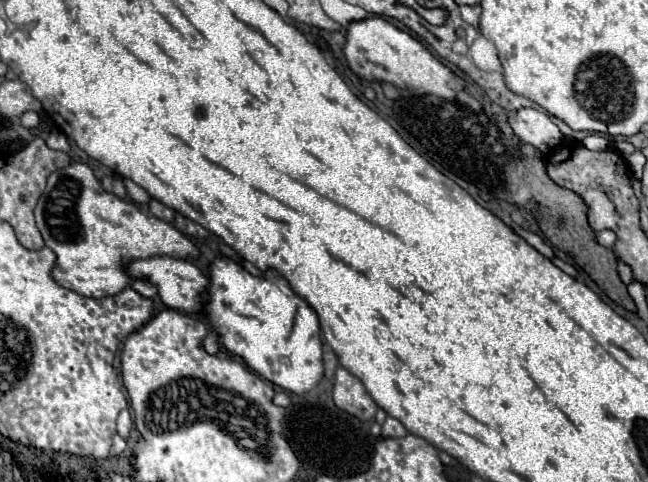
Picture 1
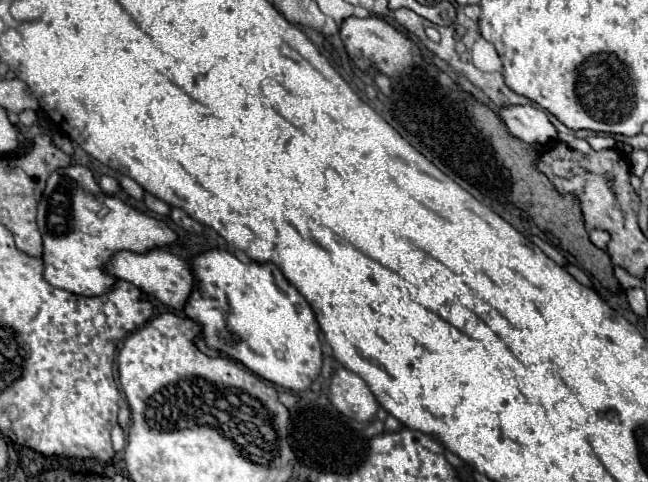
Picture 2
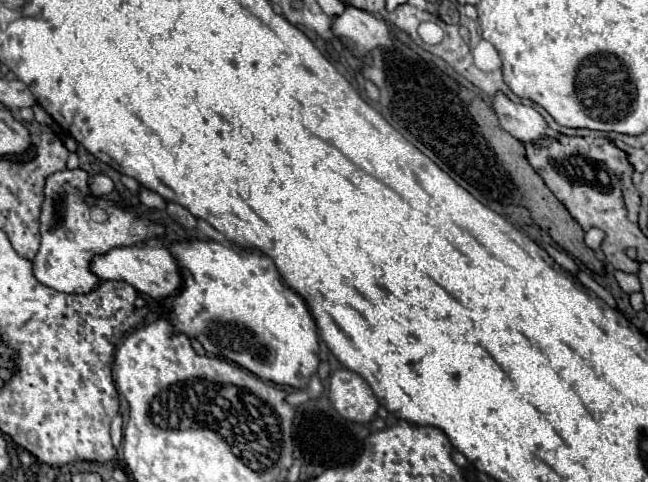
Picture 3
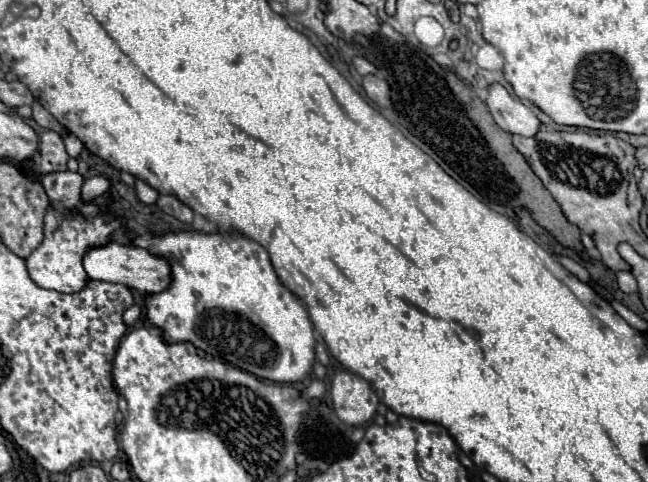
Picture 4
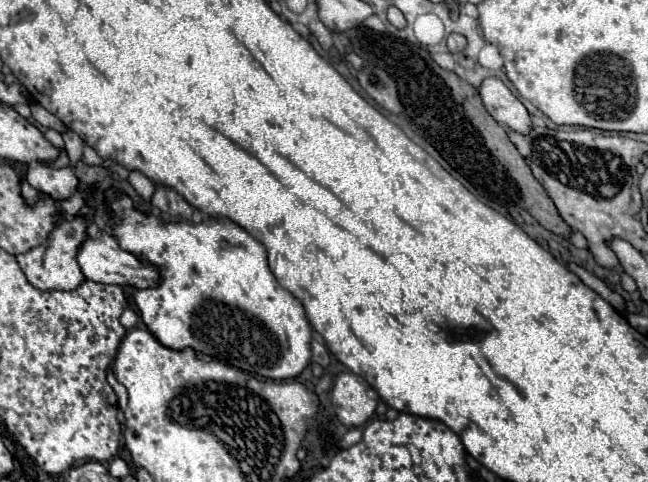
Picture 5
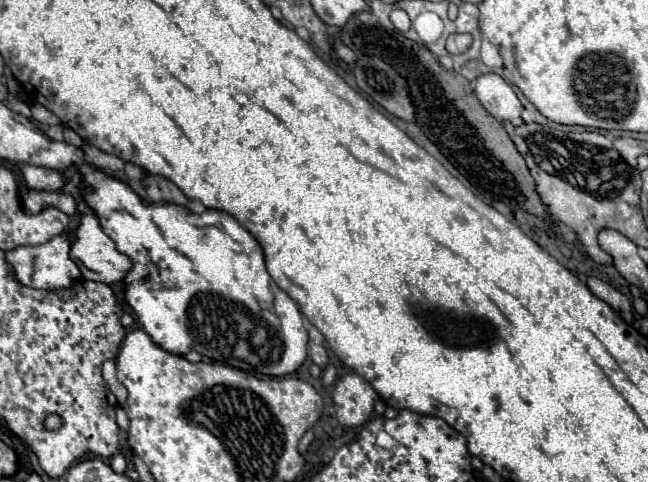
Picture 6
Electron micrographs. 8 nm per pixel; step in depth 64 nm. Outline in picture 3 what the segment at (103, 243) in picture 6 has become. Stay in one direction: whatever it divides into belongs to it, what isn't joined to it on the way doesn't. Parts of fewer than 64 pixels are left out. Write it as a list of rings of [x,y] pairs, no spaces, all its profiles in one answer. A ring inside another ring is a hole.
[[[122,246],[114,248],[102,256],[96,256],[90,264],[92,272],[102,280],[124,280],[132,284],[138,292],[152,296],[154,300],[164,300],[170,296],[180,294],[182,290],[182,270],[176,262],[176,258],[164,248],[164,246]]]

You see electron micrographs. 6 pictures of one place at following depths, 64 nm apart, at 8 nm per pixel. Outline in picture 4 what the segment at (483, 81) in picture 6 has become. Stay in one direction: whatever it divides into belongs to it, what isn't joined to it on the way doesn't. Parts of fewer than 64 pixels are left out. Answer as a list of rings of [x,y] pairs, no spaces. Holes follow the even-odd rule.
[[[492,84],[488,88],[486,104],[488,104],[496,124],[510,134],[536,136],[540,126],[542,126],[538,116],[528,106],[524,106],[522,102],[512,100],[512,96],[500,84]]]

